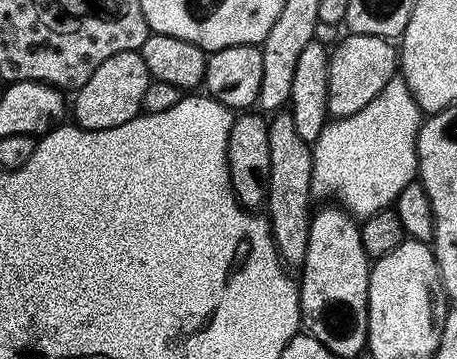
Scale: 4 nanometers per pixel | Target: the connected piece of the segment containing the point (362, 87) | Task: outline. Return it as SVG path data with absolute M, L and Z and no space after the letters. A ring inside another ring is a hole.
M371 35L345 36L347 39L339 41L330 51L330 64L327 67L327 105L326 110L334 119L343 119L349 115L360 113L368 101L388 85L390 79L395 78L400 67L400 55L395 44L384 37Z

